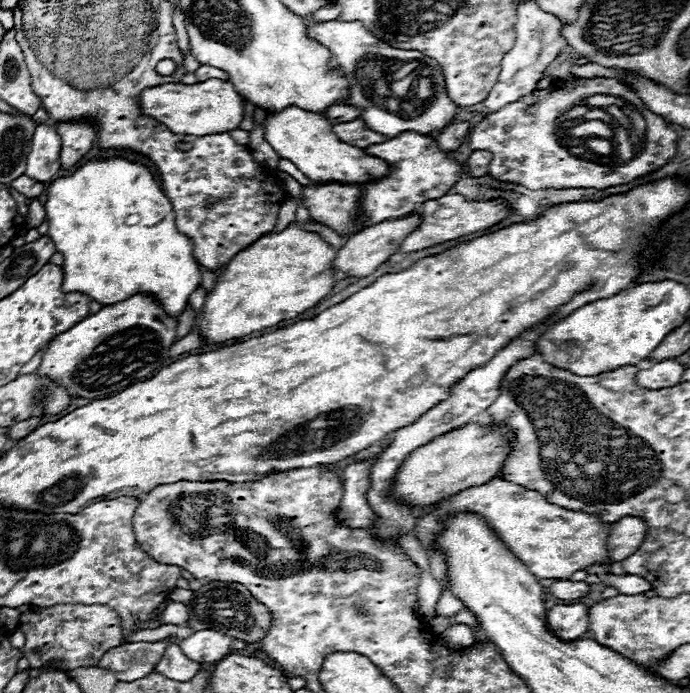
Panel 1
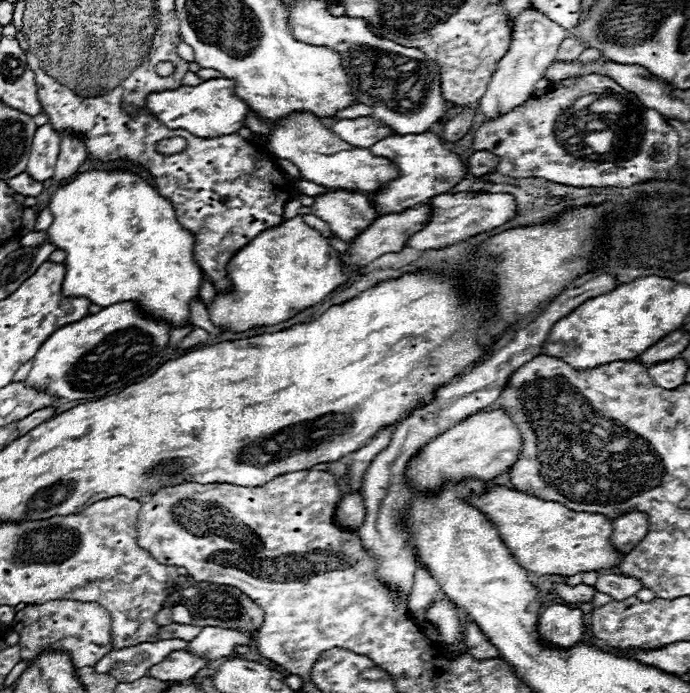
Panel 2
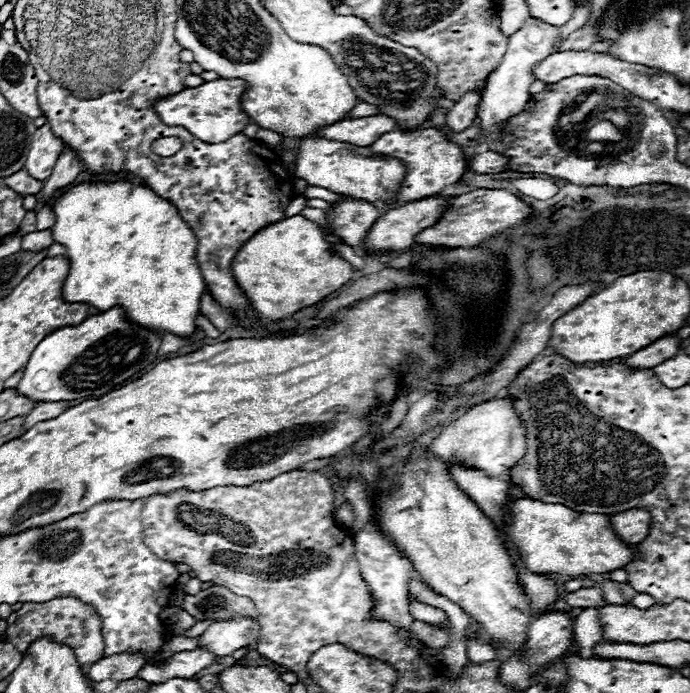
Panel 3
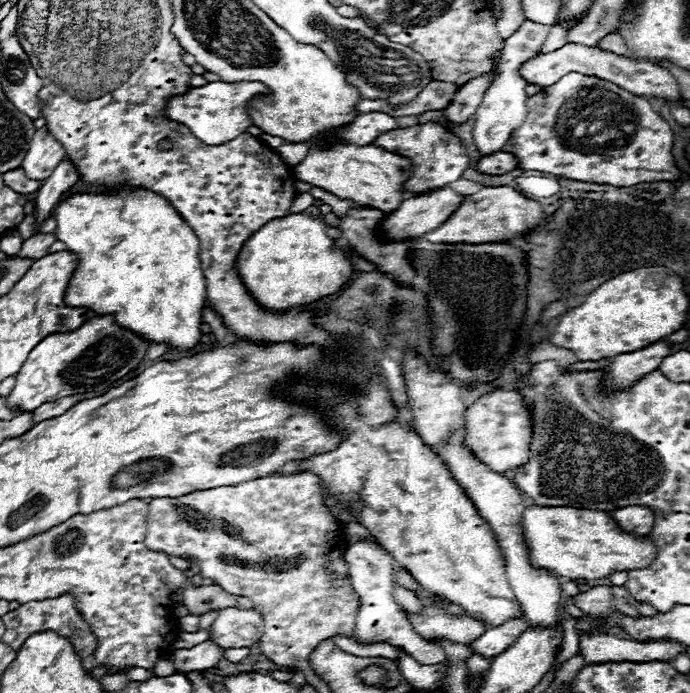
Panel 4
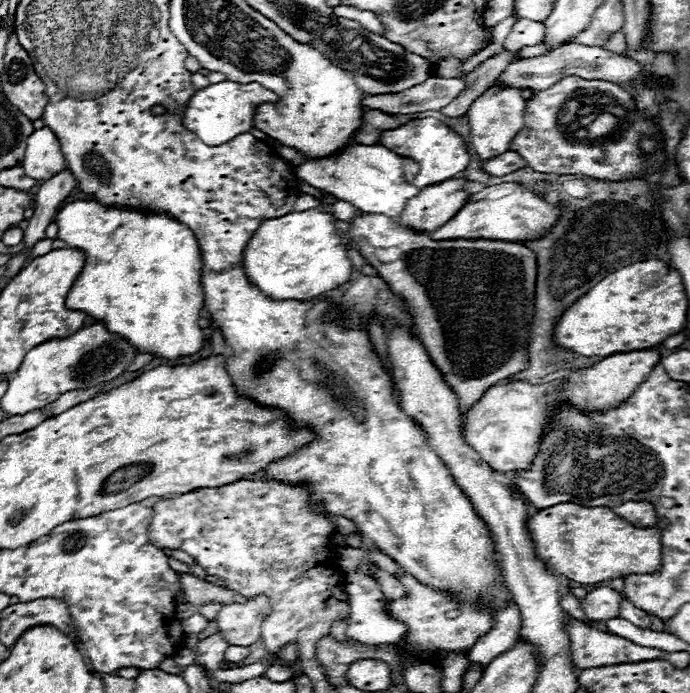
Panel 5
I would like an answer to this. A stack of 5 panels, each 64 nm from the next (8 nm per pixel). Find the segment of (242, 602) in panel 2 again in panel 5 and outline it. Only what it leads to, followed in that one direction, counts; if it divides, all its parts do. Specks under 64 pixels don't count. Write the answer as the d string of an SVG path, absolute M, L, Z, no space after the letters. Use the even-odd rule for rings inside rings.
M180 572L180 584L184 590L184 596L188 602L194 604L206 604L206 602L222 602L222 604L232 604L232 602L244 602L244 596L238 592L214 586L204 582L202 578L194 574L182 574Z

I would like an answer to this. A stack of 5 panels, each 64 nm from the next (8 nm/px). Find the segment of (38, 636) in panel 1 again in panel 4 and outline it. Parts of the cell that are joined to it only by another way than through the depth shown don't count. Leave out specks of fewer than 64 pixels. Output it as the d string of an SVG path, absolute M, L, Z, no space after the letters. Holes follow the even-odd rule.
M64 594L60 598L26 602L20 608L10 610L8 614L4 614L2 616L2 622L4 622L4 628L6 628L6 632L2 636L2 642L8 644L12 650L18 650L30 634L42 632L42 630L54 630L56 634L64 636L76 648L76 652L82 656L82 660L88 658L94 652L94 648L96 648L96 638L90 634L88 624L82 620L82 616L78 614L78 610L74 608L72 596L68 596L68 594Z

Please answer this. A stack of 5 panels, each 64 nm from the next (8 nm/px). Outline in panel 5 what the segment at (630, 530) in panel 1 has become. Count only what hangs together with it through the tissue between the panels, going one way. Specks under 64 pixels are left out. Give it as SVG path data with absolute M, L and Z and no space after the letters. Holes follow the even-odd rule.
M628 500L628 502L620 504L620 506L616 506L614 512L620 514L622 518L626 518L634 526L654 526L658 522L656 510L646 500L642 500L642 502Z

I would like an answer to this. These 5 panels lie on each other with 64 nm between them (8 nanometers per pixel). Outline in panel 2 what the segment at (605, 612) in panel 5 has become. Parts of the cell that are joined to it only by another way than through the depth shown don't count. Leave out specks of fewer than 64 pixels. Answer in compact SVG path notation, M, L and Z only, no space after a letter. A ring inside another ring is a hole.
M558 584L558 586L556 586L556 592L558 592L558 596L560 596L564 602L570 602L570 604L592 602L594 596L596 596L594 586L586 586L586 584L578 584L578 586Z

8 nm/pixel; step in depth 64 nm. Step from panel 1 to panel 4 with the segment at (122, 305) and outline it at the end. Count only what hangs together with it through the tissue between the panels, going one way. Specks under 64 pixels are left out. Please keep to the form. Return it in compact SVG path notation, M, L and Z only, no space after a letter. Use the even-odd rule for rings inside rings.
M98 316L84 322L78 330L66 334L50 334L44 338L22 364L16 384L6 396L8 408L32 412L40 404L60 400L72 394L104 394L116 380L136 370L148 350L148 342L114 324L112 316Z

